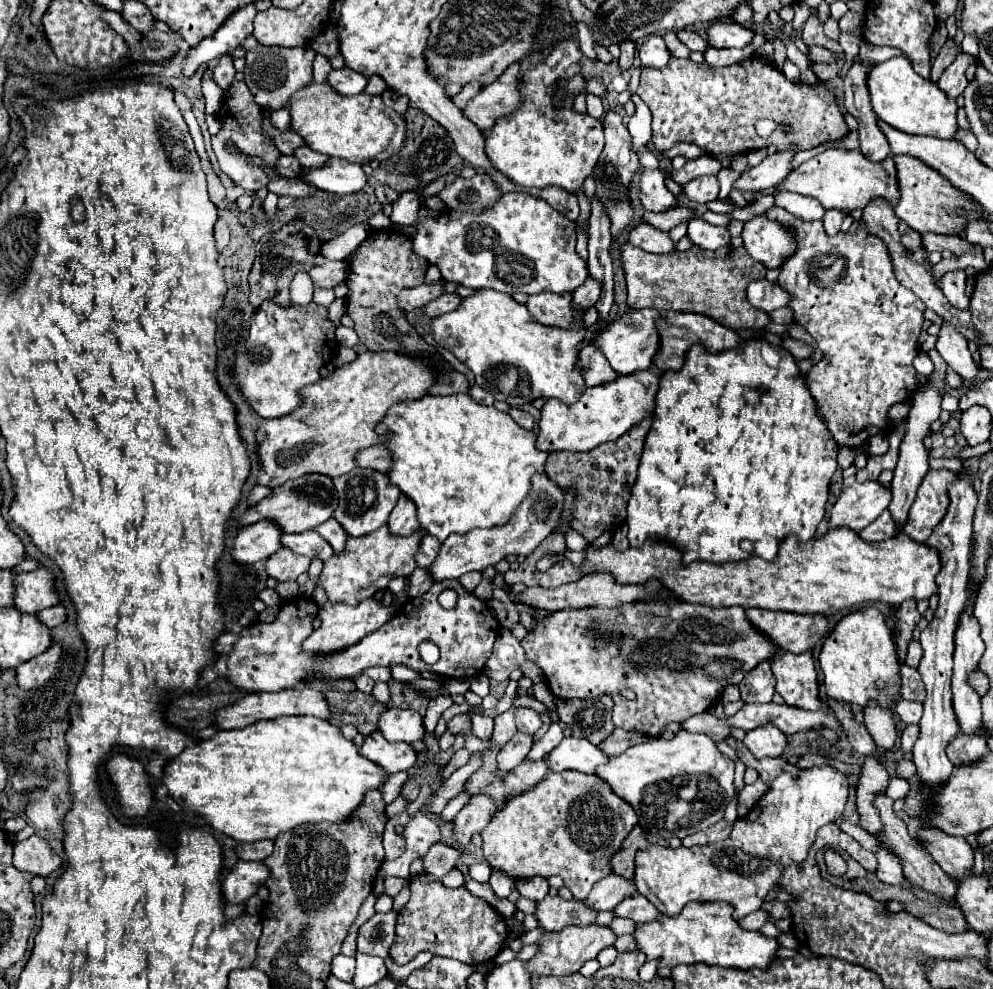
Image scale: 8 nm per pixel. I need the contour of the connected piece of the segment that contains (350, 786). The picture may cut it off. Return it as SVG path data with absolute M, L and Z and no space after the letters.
M292 717L292 719L270 719L270 721L258 721L246 729L232 729L232 731L218 731L212 739L206 741L198 741L194 747L186 747L186 751L182 751L176 759L172 759L166 767L164 767L164 777L162 783L168 787L168 793L174 797L174 801L180 805L180 809L184 811L192 811L196 815L202 815L206 823L210 823L210 827L234 837L236 841L262 841L262 839L276 839L280 833L292 831L298 825L304 823L346 823L354 817L356 809L362 805L364 795L372 789L382 789L384 783L388 781L390 773L384 767L378 767L376 763L372 763L370 759L366 759L360 753L360 745L356 745L354 741L346 739L340 731L340 727L332 725L326 719L318 719L318 717Z

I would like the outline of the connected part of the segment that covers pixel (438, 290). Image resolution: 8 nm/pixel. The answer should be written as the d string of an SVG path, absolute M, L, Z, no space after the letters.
M440 279L436 283L424 283L420 287L414 287L414 289L406 289L406 291L400 291L398 295L398 303L402 303L402 309L404 311L412 311L420 305L426 305L430 303L432 299L440 297L444 293L444 287L446 287L446 281Z

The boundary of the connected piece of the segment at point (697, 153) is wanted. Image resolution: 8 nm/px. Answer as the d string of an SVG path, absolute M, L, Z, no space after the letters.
M678 143L678 147L672 147L670 151L664 153L664 157L668 157L668 159L674 159L674 157L678 157L678 155L682 155L684 159L698 159L698 157L706 155L706 151L702 151L702 149L694 147L694 145L690 145L690 143L684 143L684 145Z

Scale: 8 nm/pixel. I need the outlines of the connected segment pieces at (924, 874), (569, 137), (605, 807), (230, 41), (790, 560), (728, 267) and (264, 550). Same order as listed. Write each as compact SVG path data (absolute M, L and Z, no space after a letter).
M878 793L874 797L874 807L880 811L880 819L882 819L882 837L880 839L886 843L886 847L890 849L890 853L900 859L900 863L904 867L904 875L912 881L912 885L916 885L916 887L920 887L924 891L930 891L934 895L952 899L956 895L958 885L938 867L938 863L934 863L934 859L928 855L926 847L916 837L912 837L908 833L906 823L900 817L896 817L896 813L894 813L894 801L890 797L886 797L884 793Z
M560 41L544 63L526 71L522 79L524 107L506 119L500 119L486 137L486 155L492 165L506 175L514 185L526 189L562 187L576 193L586 177L592 175L594 163L602 153L604 131L602 123L590 115L578 115L572 111L572 103L566 103L566 111L554 111L550 95L558 79L580 73L582 53L576 43Z
M548 769L542 781L532 785L522 795L510 797L506 805L494 813L494 819L480 833L482 853L484 859L490 863L490 867L500 869L514 879L526 879L536 875L540 877L560 875L564 879L564 885L572 891L574 899L584 901L594 883L612 873L610 859L622 849L624 839L636 827L636 823L638 815L630 807L630 803L620 799L610 789L610 785L598 775L586 775L580 771L556 773Z
M254 3L234 11L212 37L200 41L198 47L190 49L188 59L183 65L184 76L191 77L198 65L210 63L212 59L216 61L222 55L238 49L242 45L242 41L248 35L252 35L252 21L254 21L256 13L258 13L258 9Z
M846 527L828 531L822 537L814 537L806 543L800 543L794 539L794 535L786 537L780 543L778 555L772 561L764 561L760 557L750 557L744 561L736 563L702 563L694 561L690 565L682 565L682 553L662 541L646 541L640 549L628 549L624 553L618 553L612 545L606 547L592 547L588 545L580 553L566 553L566 557L576 563L584 573L594 573L594 571L610 571L618 583L646 583L648 579L658 579L662 581L664 587L668 587L680 601L686 603L700 603L700 605L710 605L710 607L760 607L760 609L770 609L770 611L792 611L792 613L822 613L822 615L834 615L844 609L854 609L856 605L872 605L872 603L886 603L890 607L900 607L904 601L914 599L930 599L932 595L938 595L938 585L936 585L936 575L940 573L942 561L940 553L934 547L928 547L926 543L918 543L910 539L906 533L900 533L892 539L870 543L864 541L858 531L850 531Z
M626 243L622 247L622 261L628 285L628 305L634 309L648 307L656 311L672 309L710 315L734 331L754 331L754 339L760 339L760 333L772 323L770 315L752 307L746 297L746 287L752 281L764 279L766 267L750 259L744 247L726 245L716 251L692 247L688 251L674 251L674 255L654 255Z
M262 519L258 523L246 525L234 539L232 555L238 563L254 563L268 559L282 547L282 535L284 531L272 519Z

